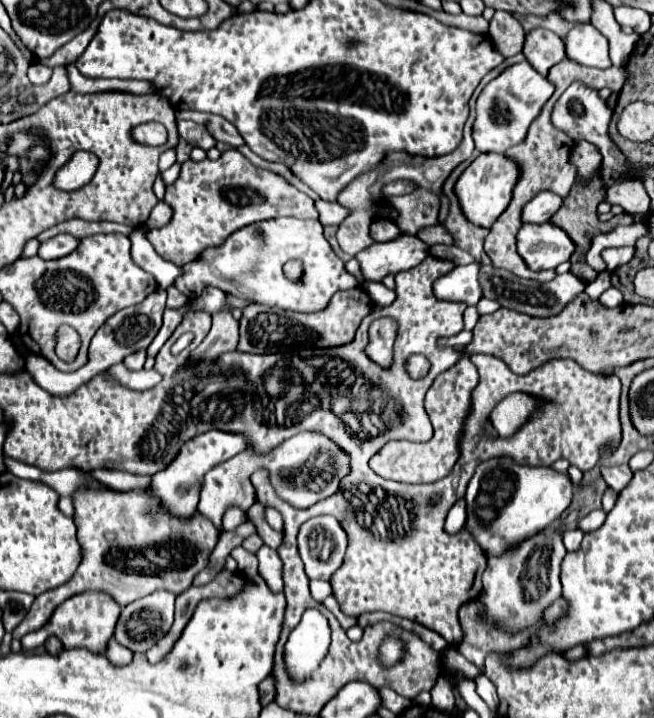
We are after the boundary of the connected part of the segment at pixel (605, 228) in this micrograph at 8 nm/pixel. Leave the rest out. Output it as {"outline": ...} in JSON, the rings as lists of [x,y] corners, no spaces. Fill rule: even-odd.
{"outline":[[[594,179],[592,183],[582,185],[582,187],[574,187],[572,193],[564,199],[564,205],[560,207],[560,211],[550,219],[554,225],[562,227],[562,229],[572,237],[572,241],[576,243],[576,251],[574,251],[574,255],[572,255],[572,259],[570,259],[570,263],[572,263],[572,269],[570,269],[570,271],[572,271],[574,275],[584,277],[586,283],[590,283],[592,279],[596,279],[596,271],[590,269],[590,267],[586,265],[586,259],[584,259],[586,251],[590,249],[592,237],[598,235],[598,233],[608,233],[608,231],[612,231],[612,229],[618,227],[618,225],[632,225],[632,223],[634,223],[634,217],[628,215],[628,213],[616,215],[616,217],[614,217],[614,225],[610,225],[610,223],[600,223],[600,221],[596,219],[596,207],[598,207],[598,203],[604,201],[604,197],[606,197],[606,187],[604,187],[604,183],[602,183],[600,179],[598,179],[598,181]]]}

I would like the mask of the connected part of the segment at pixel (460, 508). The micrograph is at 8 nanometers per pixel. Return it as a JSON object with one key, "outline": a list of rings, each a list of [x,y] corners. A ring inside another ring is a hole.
{"outline":[[[460,499],[456,505],[450,509],[448,519],[446,519],[446,531],[448,533],[458,533],[466,523],[466,501]]]}

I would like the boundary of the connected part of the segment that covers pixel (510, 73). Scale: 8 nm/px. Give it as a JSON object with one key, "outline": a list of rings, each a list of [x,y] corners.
{"outline":[[[528,61],[504,69],[482,89],[476,101],[476,119],[472,129],[476,149],[480,153],[504,153],[506,149],[522,143],[526,139],[530,123],[540,115],[544,103],[552,97],[554,89],[556,87],[546,77],[542,77]]]}

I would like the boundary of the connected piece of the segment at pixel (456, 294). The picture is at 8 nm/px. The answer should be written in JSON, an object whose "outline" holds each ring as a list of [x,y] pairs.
{"outline":[[[478,263],[456,267],[454,271],[450,271],[448,275],[440,277],[434,283],[436,297],[444,301],[464,301],[466,305],[476,305],[482,299],[478,273],[480,273]]]}

